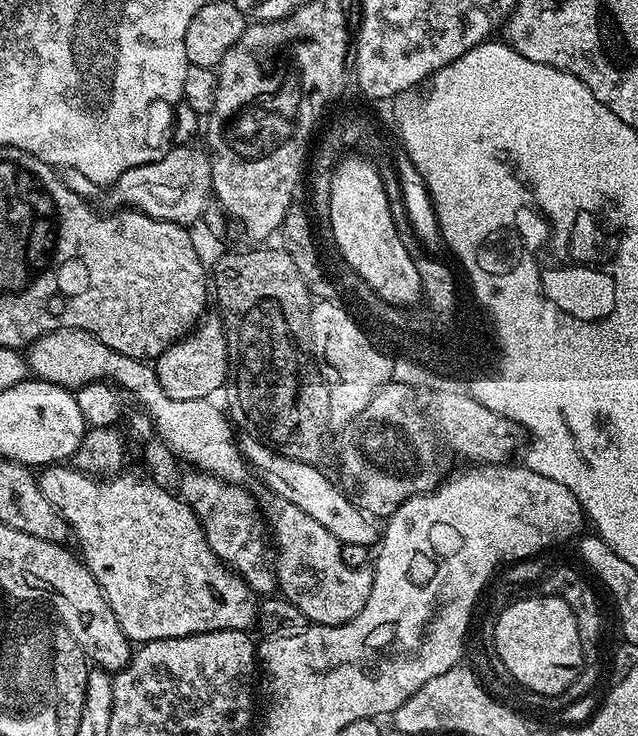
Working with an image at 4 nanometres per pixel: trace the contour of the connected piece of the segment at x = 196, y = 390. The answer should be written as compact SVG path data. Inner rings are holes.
M208 314L187 336L175 340L161 356L155 357L156 381L165 396L175 400L207 400L225 387L228 379L228 339L219 315Z

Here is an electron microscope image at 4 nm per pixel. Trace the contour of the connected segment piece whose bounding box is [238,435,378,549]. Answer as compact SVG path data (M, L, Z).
M241 435L238 443L249 469L269 488L267 491L271 495L280 496L286 502L294 502L294 506L298 506L298 510L310 514L310 518L314 518L314 522L318 522L325 530L330 530L330 534L334 534L334 538L338 538L341 544L366 546L371 549L377 543L377 521L360 509L348 497L348 493L344 491L343 487L333 477L332 481L323 472L323 467L298 462L294 458L286 458L275 452L273 448L267 448L261 440L255 440L253 436Z

